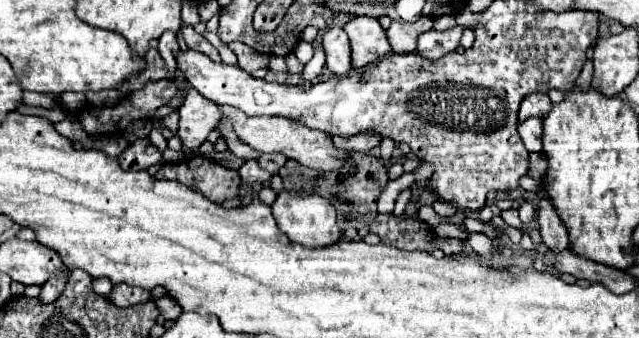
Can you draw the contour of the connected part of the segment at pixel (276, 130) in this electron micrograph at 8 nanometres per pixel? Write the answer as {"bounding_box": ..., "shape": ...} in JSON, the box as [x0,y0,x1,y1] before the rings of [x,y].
{"bounding_box":[220,105,348,171],"shape":[[[224,105],[220,109],[222,109],[222,117],[232,123],[232,129],[238,135],[238,139],[242,143],[250,145],[258,153],[282,153],[290,159],[300,161],[306,167],[320,169],[320,171],[338,169],[344,163],[344,157],[348,157],[348,153],[338,151],[332,145],[328,133],[312,131],[306,125],[300,125],[298,121],[290,121],[290,119],[284,119],[284,117],[248,117],[240,109],[234,109],[234,107],[228,107],[228,105]]]}

